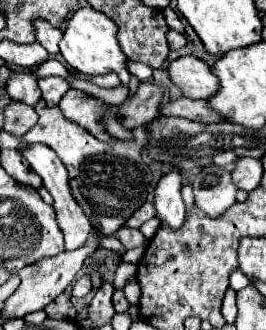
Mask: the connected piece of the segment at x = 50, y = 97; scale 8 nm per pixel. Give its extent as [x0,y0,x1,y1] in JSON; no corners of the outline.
[39,77,69,107]

